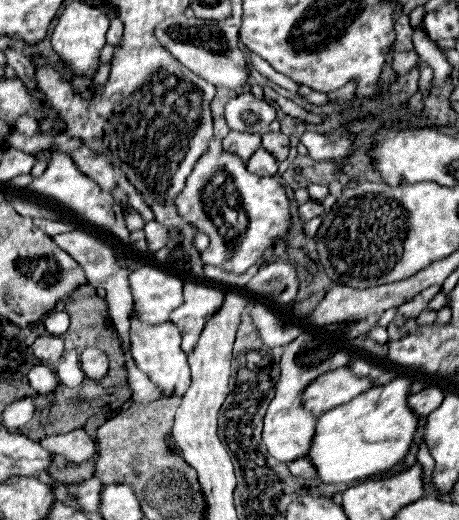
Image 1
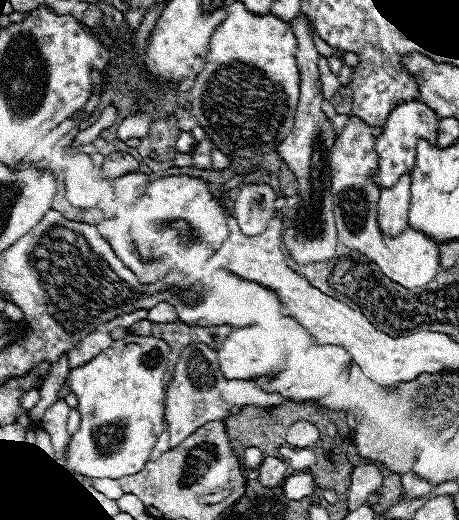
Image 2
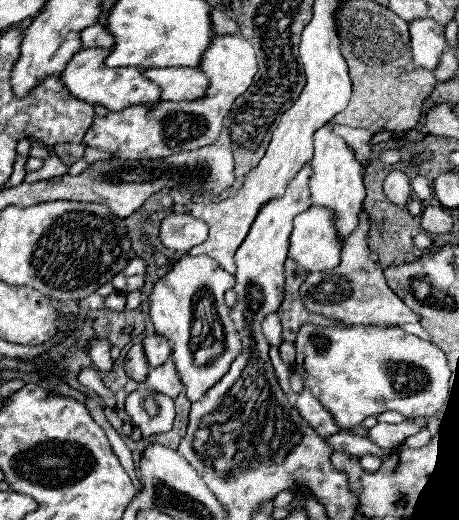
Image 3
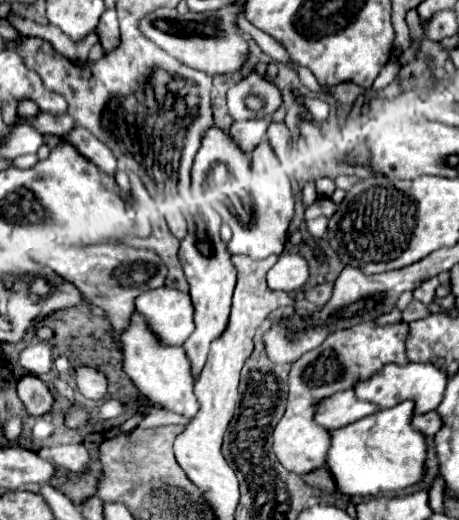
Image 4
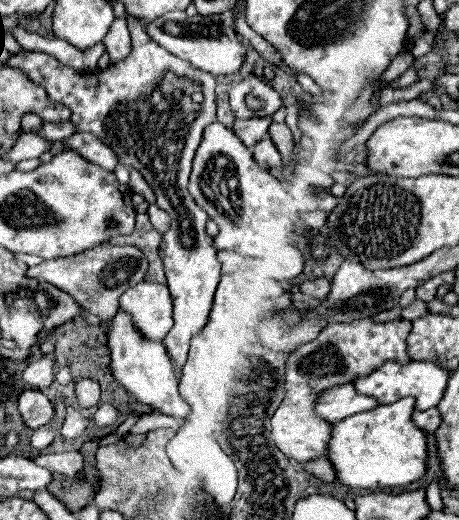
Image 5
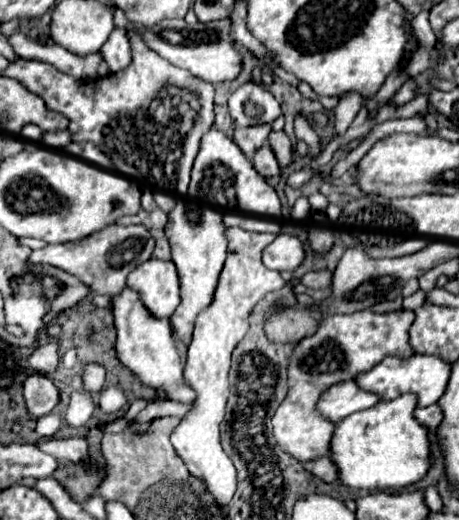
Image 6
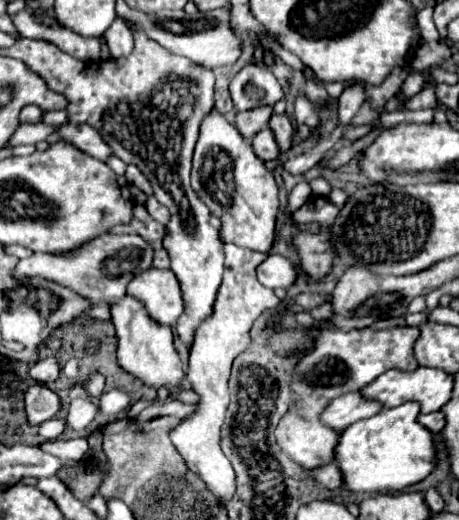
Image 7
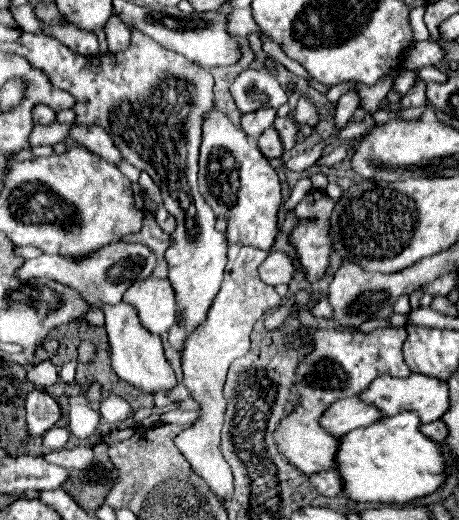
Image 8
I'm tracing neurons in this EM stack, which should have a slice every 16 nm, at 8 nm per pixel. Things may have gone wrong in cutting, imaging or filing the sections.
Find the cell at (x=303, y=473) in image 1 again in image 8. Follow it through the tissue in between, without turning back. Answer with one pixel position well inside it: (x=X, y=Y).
(x=328, y=482)

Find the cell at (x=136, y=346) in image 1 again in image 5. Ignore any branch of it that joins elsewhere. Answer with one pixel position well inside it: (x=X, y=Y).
(x=144, y=369)

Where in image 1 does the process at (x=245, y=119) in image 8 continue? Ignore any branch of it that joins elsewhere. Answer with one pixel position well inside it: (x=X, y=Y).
(x=244, y=145)

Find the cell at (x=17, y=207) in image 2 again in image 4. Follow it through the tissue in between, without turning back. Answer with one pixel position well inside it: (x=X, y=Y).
(x=205, y=40)

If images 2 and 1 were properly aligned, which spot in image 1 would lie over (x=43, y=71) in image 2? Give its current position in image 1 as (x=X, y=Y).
(x=333, y=40)

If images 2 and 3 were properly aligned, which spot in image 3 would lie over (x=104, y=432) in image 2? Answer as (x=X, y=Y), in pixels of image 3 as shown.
(x=402, y=386)

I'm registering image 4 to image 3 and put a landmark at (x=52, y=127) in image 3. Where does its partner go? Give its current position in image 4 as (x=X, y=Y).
(x=438, y=328)

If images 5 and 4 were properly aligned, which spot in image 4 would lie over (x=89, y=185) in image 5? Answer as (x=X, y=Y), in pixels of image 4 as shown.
(x=88, y=186)

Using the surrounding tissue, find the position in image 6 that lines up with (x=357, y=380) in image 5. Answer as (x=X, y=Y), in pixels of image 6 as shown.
(x=358, y=376)

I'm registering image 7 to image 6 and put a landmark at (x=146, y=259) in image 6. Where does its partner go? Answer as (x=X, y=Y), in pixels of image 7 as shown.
(x=145, y=269)

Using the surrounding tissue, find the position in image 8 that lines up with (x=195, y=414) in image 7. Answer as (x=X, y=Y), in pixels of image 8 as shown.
(x=194, y=420)

